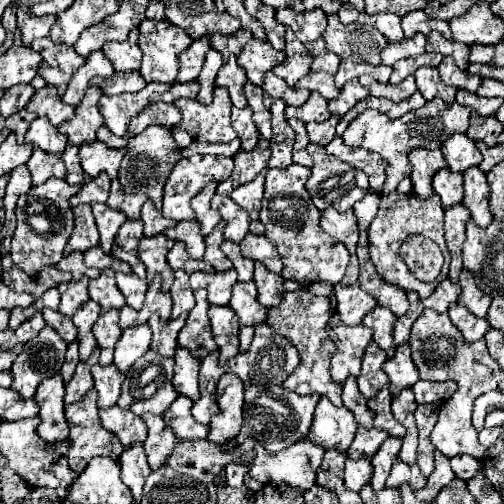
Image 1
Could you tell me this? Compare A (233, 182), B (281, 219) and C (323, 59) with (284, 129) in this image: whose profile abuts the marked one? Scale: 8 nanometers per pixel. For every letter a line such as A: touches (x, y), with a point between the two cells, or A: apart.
A: touches (270, 154)
B: touches (280, 168)
C: apart

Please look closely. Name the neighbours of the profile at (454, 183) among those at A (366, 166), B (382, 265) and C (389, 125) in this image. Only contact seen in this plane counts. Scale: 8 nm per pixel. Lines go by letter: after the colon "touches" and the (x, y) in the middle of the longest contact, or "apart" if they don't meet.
A: apart
B: touches (439, 199)
C: apart

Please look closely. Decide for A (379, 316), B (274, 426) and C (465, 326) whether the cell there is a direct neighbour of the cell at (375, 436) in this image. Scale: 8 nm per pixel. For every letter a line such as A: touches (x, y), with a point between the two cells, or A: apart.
A: apart
B: apart
C: apart

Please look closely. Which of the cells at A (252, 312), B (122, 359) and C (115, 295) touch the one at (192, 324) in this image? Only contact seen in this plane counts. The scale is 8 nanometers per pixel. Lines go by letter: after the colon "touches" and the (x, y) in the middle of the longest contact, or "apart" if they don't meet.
A: apart
B: apart
C: apart

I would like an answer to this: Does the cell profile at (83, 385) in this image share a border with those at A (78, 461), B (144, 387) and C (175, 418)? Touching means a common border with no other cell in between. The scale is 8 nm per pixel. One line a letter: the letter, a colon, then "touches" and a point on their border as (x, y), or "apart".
A: touches (81, 398)
B: apart
C: apart

